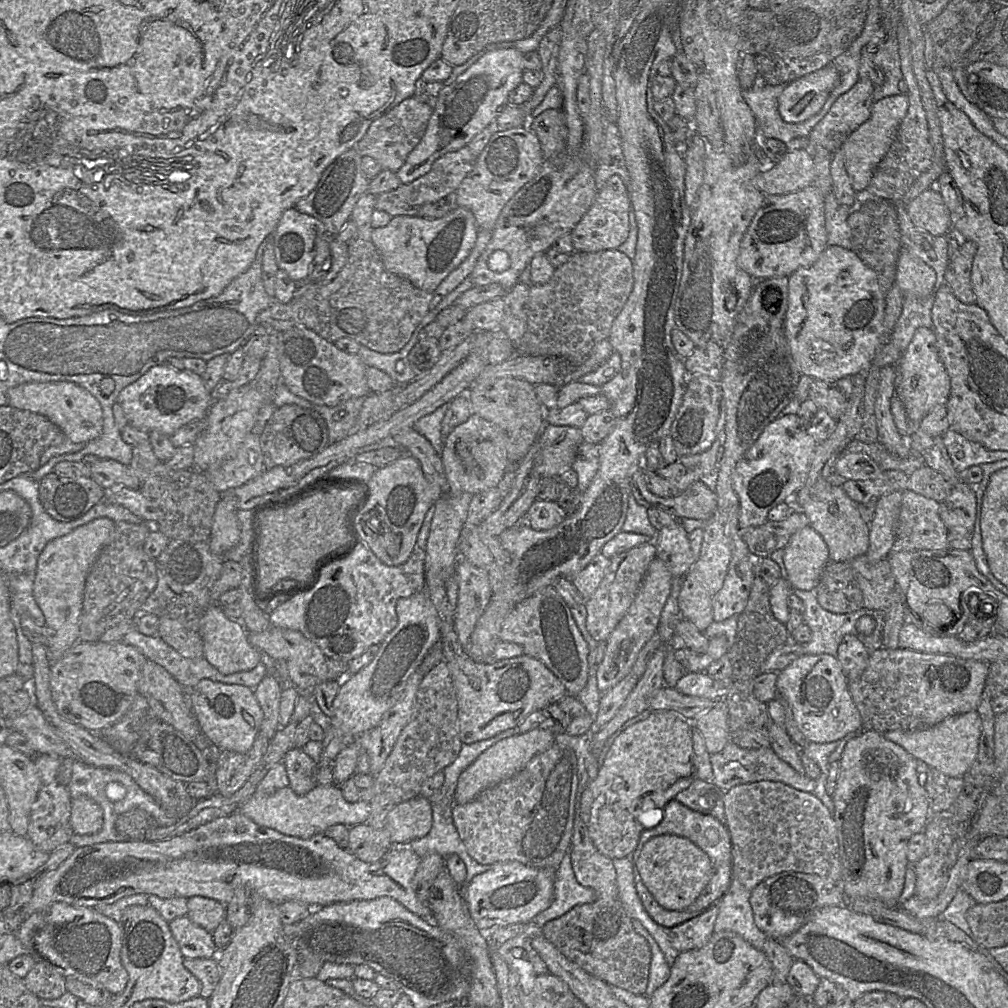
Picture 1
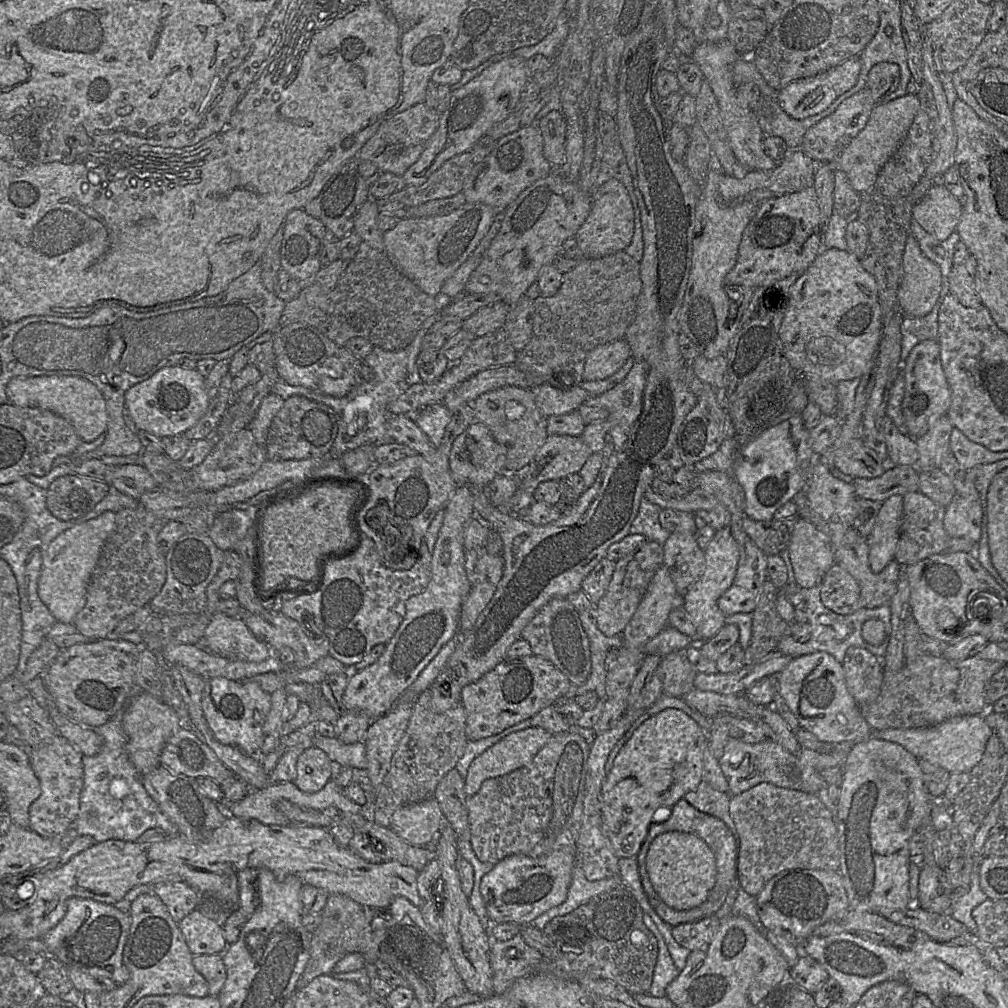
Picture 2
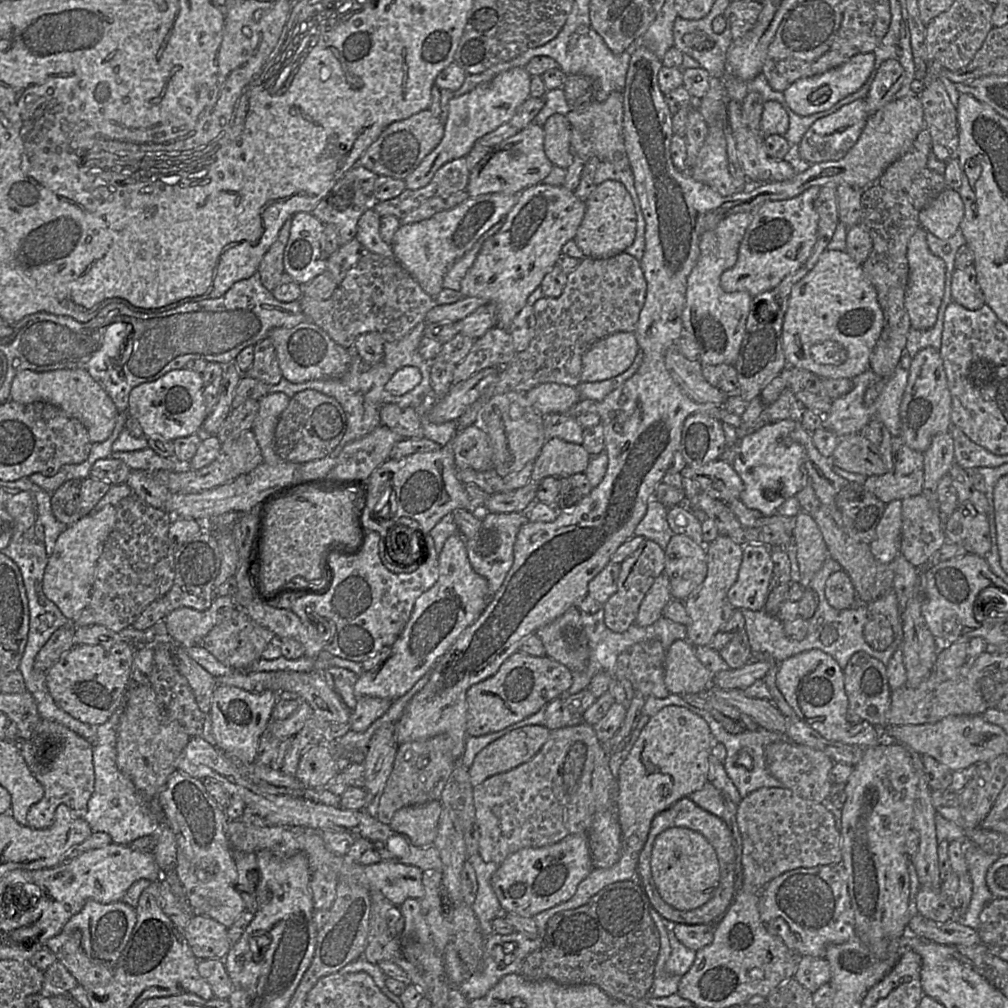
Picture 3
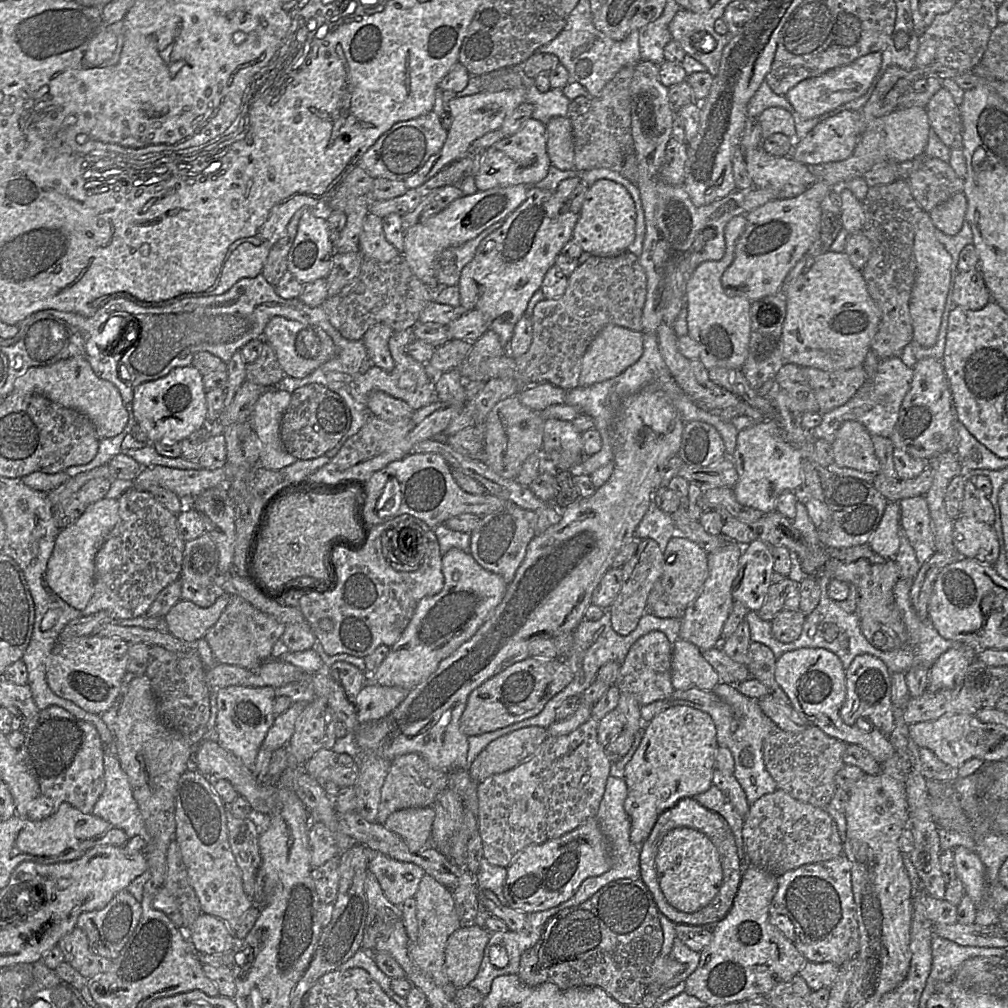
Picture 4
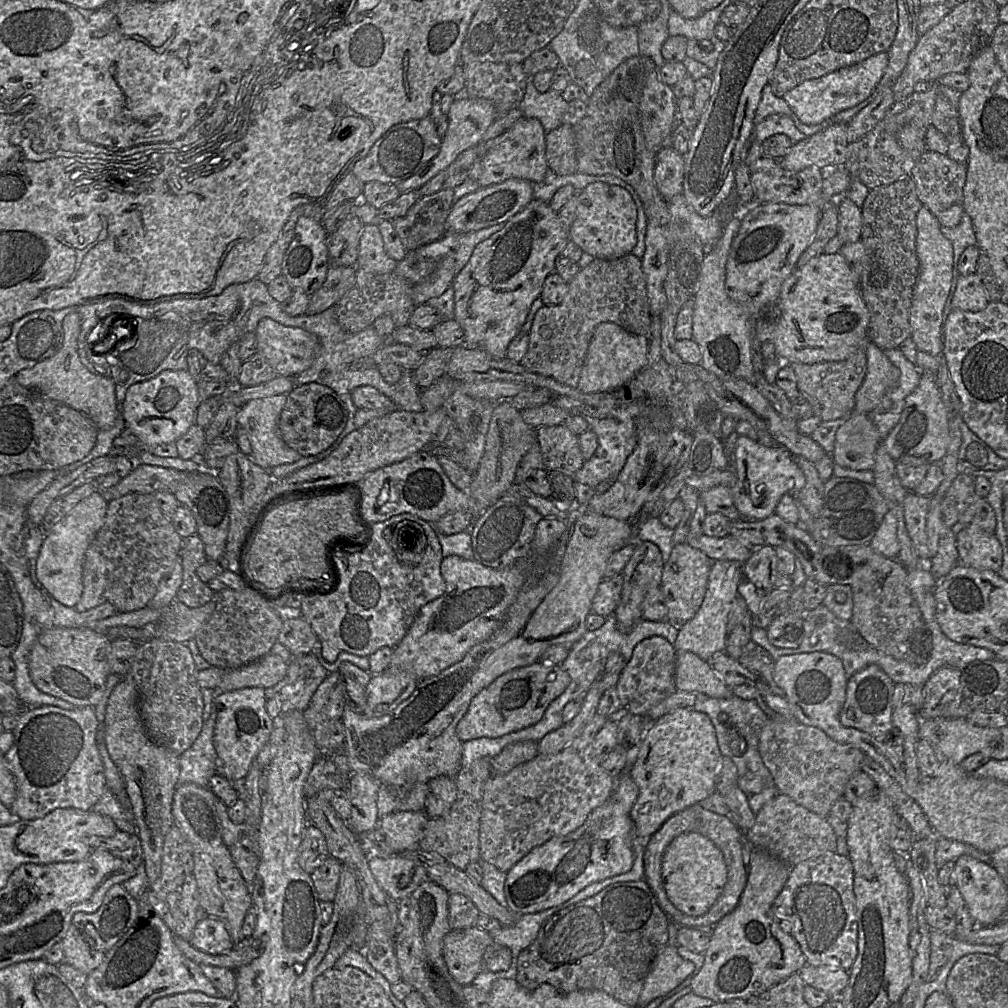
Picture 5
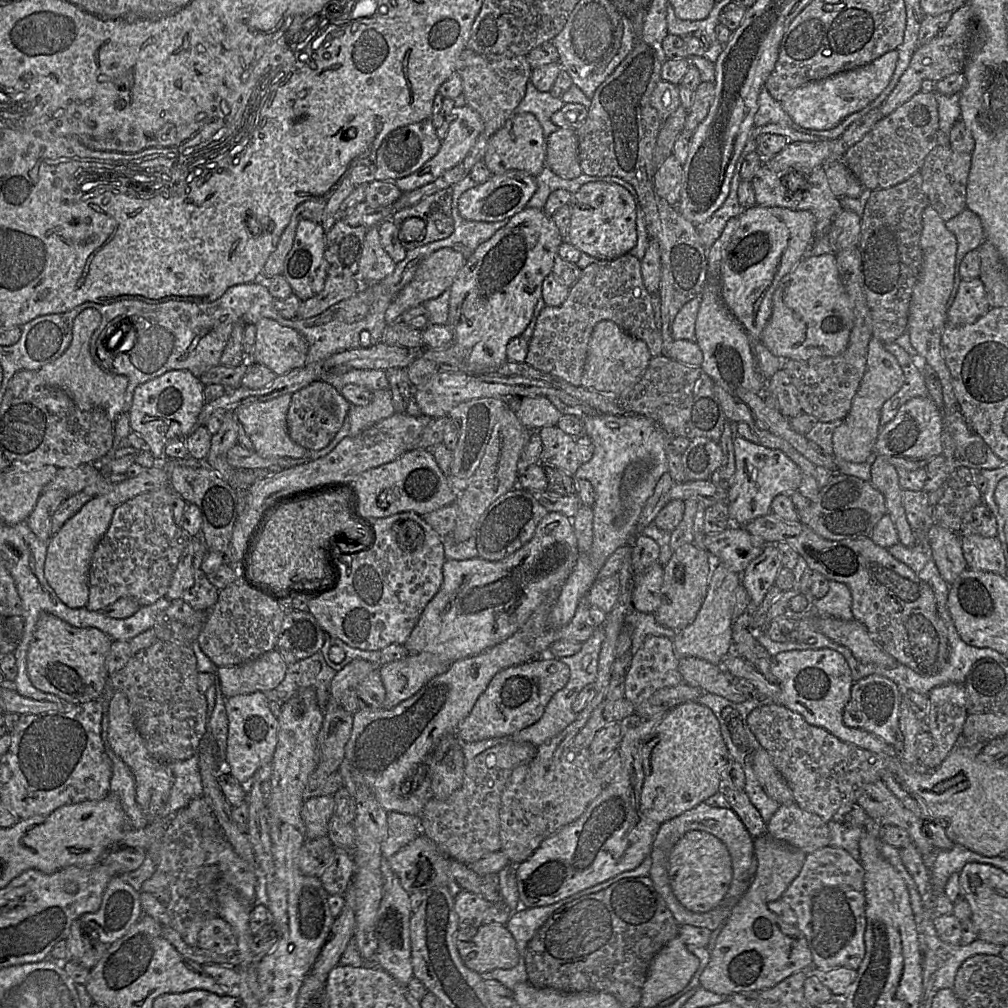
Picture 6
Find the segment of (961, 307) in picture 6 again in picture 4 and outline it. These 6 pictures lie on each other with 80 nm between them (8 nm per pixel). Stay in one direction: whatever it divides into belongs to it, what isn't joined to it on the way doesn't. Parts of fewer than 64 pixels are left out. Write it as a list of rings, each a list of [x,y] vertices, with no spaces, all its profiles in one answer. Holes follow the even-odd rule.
[[[979,269],[958,273],[953,289],[954,306],[979,311],[990,301],[990,293]]]

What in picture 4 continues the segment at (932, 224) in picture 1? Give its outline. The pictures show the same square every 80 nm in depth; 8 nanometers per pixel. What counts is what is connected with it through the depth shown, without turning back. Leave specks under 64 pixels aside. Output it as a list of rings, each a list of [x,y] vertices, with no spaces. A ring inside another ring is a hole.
[[[958,192],[933,208],[929,215],[937,230],[952,236],[961,230],[966,212],[967,199],[963,192]]]

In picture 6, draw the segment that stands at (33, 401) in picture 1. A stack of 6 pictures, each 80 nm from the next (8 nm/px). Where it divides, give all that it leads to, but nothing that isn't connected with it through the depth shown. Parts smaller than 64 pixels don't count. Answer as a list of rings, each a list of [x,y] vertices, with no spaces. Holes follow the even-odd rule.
[[[76,317],[73,322],[71,343],[65,352],[53,362],[40,368],[37,373],[48,385],[64,390],[79,409],[90,411],[100,408],[106,412],[112,422],[115,422],[123,412],[128,378],[124,375],[107,372],[94,361],[90,352],[93,333],[87,328],[77,329],[79,318]]]

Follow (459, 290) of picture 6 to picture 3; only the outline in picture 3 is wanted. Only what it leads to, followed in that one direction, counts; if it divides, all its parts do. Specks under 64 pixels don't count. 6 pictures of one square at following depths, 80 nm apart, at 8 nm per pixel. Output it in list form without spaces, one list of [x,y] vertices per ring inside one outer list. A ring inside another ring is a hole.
[[[539,183],[524,189],[505,217],[503,227],[485,241],[474,264],[462,279],[460,292],[463,297],[477,297],[493,303],[497,309],[497,326],[509,331],[513,319],[527,304],[529,295],[541,285],[544,276],[556,265],[562,247],[568,241],[574,240],[585,211],[586,201],[580,200],[574,191],[563,185]]]

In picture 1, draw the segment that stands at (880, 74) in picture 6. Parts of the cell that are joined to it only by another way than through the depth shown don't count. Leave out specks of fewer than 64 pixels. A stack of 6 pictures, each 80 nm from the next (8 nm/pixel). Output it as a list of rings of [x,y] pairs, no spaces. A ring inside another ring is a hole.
[[[828,65],[789,83],[778,98],[783,121],[801,123],[817,114],[839,81],[838,70]]]

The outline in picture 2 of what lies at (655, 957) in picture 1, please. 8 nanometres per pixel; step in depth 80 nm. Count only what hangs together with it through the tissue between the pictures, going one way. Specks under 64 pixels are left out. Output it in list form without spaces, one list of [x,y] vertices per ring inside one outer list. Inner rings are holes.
[[[644,913],[644,922],[647,928],[657,939],[658,955],[653,972],[653,979],[647,994],[653,997],[664,997],[667,986],[677,977],[679,971],[674,965],[667,945],[658,928],[649,917]]]

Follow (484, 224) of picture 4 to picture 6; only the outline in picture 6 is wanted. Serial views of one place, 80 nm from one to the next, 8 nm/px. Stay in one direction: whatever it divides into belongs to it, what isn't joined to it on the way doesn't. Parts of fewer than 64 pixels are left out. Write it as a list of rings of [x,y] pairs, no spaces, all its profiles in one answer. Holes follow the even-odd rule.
[[[508,170],[500,175],[492,175],[484,183],[464,192],[457,203],[462,218],[470,221],[498,222],[527,207],[527,203],[537,189],[536,177],[521,170]]]

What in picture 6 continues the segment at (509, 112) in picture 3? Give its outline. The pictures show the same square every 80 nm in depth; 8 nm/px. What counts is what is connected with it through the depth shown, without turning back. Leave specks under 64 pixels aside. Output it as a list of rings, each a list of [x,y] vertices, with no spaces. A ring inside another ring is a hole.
[[[468,105],[462,107],[454,107],[449,115],[447,115],[449,129],[446,137],[441,141],[441,147],[437,154],[426,162],[421,169],[415,173],[398,179],[394,183],[402,193],[410,192],[422,186],[425,186],[445,172],[460,164],[468,155],[475,145],[478,137],[483,133],[484,124],[478,112],[470,108]]]

